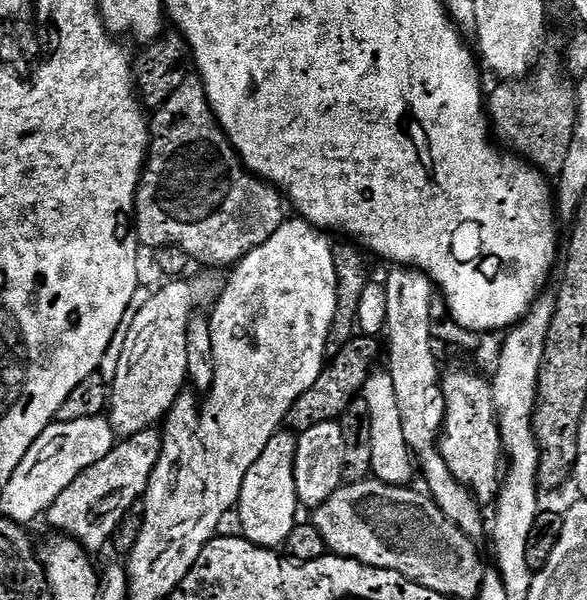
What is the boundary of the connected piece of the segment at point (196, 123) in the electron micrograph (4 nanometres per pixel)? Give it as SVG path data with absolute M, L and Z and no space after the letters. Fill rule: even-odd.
M198 76L187 77L185 84L181 84L181 88L177 88L177 92L173 92L173 96L169 96L158 106L154 113L150 115L149 129L151 132L151 144L147 148L147 163L143 165L143 175L139 178L139 187L135 193L135 217L133 219L135 237L139 239L140 247L180 246L185 248L187 255L196 263L204 262L207 266L227 266L226 268L231 268L234 267L236 262L240 262L246 254L253 252L253 248L261 248L261 244L265 244L265 240L269 240L269 236L273 236L273 232L277 232L277 228L281 228L281 224L285 221L285 214L283 214L283 202L285 206L284 195L276 190L270 182L262 178L256 178L244 166L239 159L239 153L233 148L233 144L227 138L226 132L219 126L215 113L211 111L211 105L205 96L203 82Z

